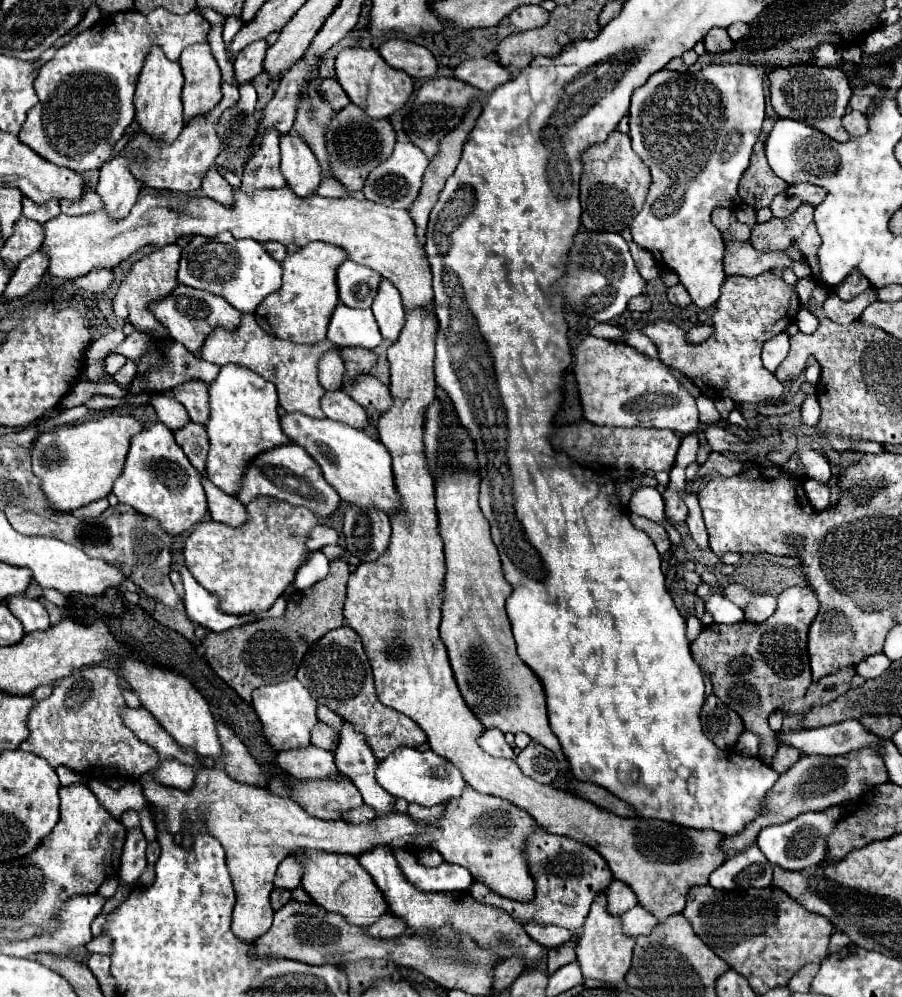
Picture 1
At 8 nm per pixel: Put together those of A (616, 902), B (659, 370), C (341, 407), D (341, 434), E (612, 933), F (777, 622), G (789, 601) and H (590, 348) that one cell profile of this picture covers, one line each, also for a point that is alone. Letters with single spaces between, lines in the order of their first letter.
A
B H
C
D
E
F G

